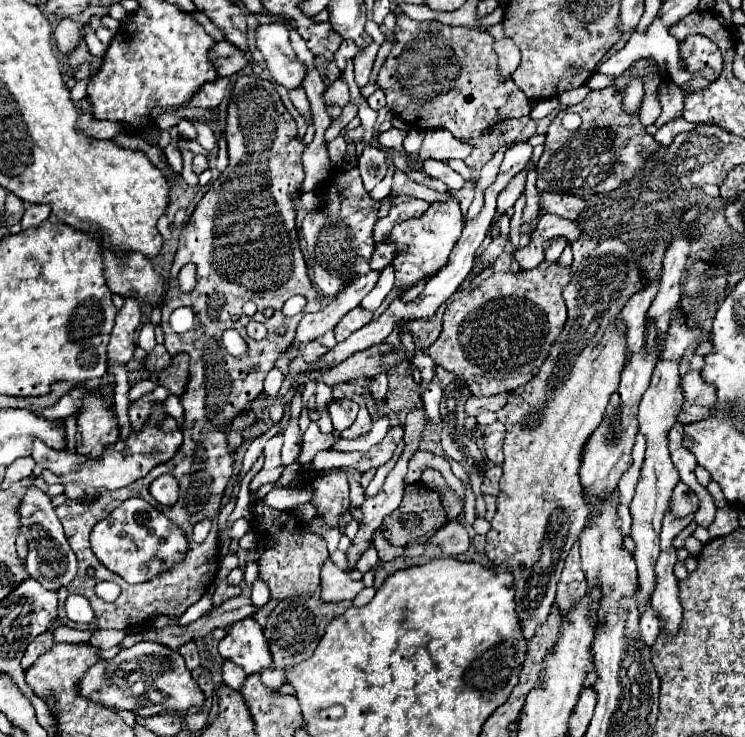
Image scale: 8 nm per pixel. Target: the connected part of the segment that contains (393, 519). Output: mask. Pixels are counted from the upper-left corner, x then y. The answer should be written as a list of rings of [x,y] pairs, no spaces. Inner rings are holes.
[[[412,483],[404,489],[402,505],[384,519],[384,537],[396,545],[408,543],[440,529],[448,521],[442,499],[424,483]]]

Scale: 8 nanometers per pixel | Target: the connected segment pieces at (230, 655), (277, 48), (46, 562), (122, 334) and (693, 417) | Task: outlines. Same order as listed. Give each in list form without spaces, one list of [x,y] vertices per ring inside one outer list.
[[[252,617],[236,621],[226,631],[226,637],[218,643],[218,651],[224,659],[230,659],[240,665],[246,675],[260,673],[272,667],[268,641],[260,625]]]
[[[258,25],[256,27],[256,47],[264,57],[266,69],[270,77],[284,85],[286,89],[294,89],[302,85],[304,79],[304,65],[296,59],[288,29],[284,25]]]
[[[34,485],[26,489],[26,499],[20,501],[18,507],[18,515],[20,515],[20,535],[26,535],[28,539],[28,557],[26,557],[26,573],[32,575],[34,579],[40,581],[42,587],[56,591],[64,585],[68,585],[76,573],[78,573],[78,563],[76,563],[76,555],[70,551],[68,539],[64,535],[64,529],[60,525],[60,521],[56,519],[54,513],[54,505],[50,503],[50,497],[36,489]]]
[[[124,299],[122,309],[116,315],[116,323],[108,343],[108,359],[114,363],[128,363],[136,349],[134,333],[140,327],[142,303],[138,299]]]
[[[688,371],[682,379],[682,391],[684,391],[684,405],[680,409],[678,421],[692,423],[708,419],[714,413],[714,407],[718,405],[716,387],[708,383],[700,371]]]

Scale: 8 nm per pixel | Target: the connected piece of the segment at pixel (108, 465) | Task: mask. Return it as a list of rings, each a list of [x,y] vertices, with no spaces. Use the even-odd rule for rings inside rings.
[[[154,403],[142,429],[138,429],[138,431],[132,429],[126,439],[120,437],[116,443],[108,445],[102,451],[102,455],[96,459],[78,455],[76,451],[72,451],[68,447],[56,451],[56,449],[40,443],[40,439],[36,439],[36,443],[32,445],[32,459],[36,461],[36,465],[40,469],[48,469],[60,479],[60,483],[66,487],[64,493],[68,499],[96,499],[108,491],[114,491],[114,489],[120,489],[120,487],[126,487],[126,485],[138,481],[150,469],[168,461],[178,451],[180,445],[182,445],[182,431],[180,431],[176,419],[162,415],[162,403]]]

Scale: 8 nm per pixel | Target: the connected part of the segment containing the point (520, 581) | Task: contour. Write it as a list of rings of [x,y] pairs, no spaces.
[[[620,239],[598,243],[598,247],[590,253],[590,257],[584,259],[582,267],[574,273],[572,281],[562,291],[568,307],[568,319],[556,343],[552,345],[548,359],[542,363],[540,371],[528,383],[512,391],[506,405],[496,411],[498,421],[506,427],[502,463],[504,473],[500,479],[498,511],[490,523],[490,531],[486,533],[486,557],[488,567],[502,567],[514,575],[516,617],[520,619],[526,641],[530,641],[536,629],[544,625],[544,619],[548,619],[564,559],[588,517],[580,487],[580,451],[584,449],[588,435],[592,435],[592,431],[600,425],[608,399],[620,383],[626,347],[624,335],[616,331],[614,321],[620,307],[624,307],[628,301],[628,295],[642,287],[640,281],[642,277],[630,247],[626,247]]]

